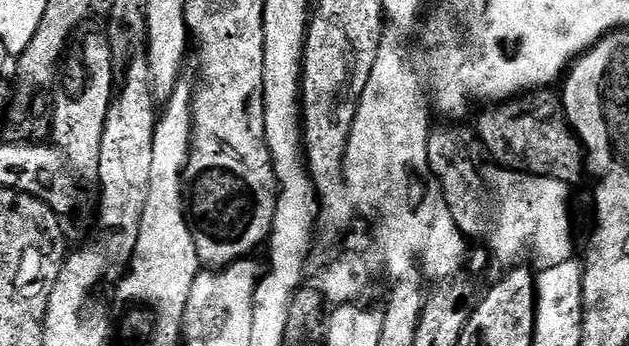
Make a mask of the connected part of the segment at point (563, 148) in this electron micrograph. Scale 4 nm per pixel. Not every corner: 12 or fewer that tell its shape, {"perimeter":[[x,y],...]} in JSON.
{"perimeter":[[559,101],[499,105],[480,124],[504,168],[560,184],[586,151]]}

